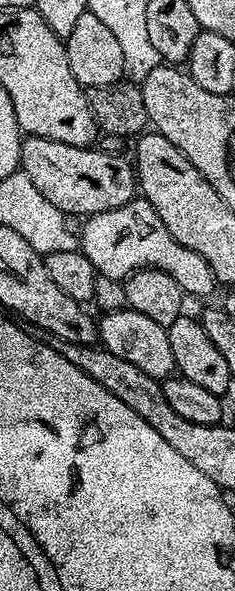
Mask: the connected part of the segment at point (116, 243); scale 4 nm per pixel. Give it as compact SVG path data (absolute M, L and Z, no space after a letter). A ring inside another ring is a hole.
M135 197L116 209L109 209L97 215L87 216L83 220L84 228L78 231L78 247L84 256L94 265L97 275L125 280L134 271L144 267L153 267L159 271L170 273L174 281L183 289L185 296L208 295L218 287L210 265L206 259L194 249L186 249L186 245L178 245L174 237L170 237L170 229L162 225L162 217L143 197Z

